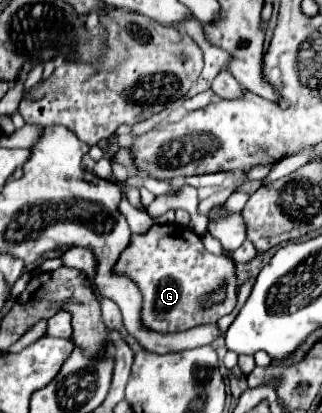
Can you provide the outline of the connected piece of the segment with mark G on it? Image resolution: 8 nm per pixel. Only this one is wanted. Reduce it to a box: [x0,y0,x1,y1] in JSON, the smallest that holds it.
[112,223,236,333]

